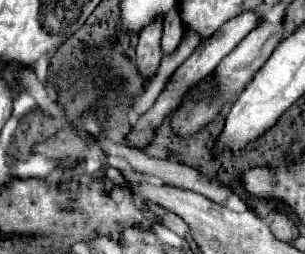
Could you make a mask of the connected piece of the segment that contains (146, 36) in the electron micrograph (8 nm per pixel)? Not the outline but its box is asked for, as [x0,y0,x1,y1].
[136,20,162,78]

